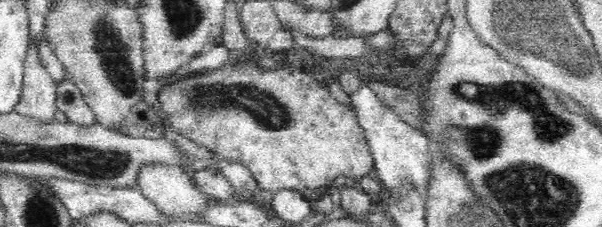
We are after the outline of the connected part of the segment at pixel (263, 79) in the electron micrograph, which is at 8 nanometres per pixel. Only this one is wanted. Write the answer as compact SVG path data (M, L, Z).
M250 62L224 63L222 67L216 70L208 70L208 72L190 76L188 80L180 80L180 82L174 82L173 84L163 83L158 93L158 100L160 100L162 109L168 113L168 119L170 119L174 129L180 131L186 138L213 150L218 156L230 162L237 162L246 166L252 177L255 178L256 183L258 183L258 187L264 191L276 192L286 188L287 190L300 192L309 201L314 201L319 200L324 194L328 193L338 176L346 176L351 180L351 184L356 184L362 177L375 175L374 164L376 164L376 159L370 151L364 129L358 124L352 107L350 108L348 104L342 104L342 102L338 102L336 98L333 98L328 89L319 84L311 73L304 73L304 71L295 67L284 66L278 69L264 69L256 63Z

